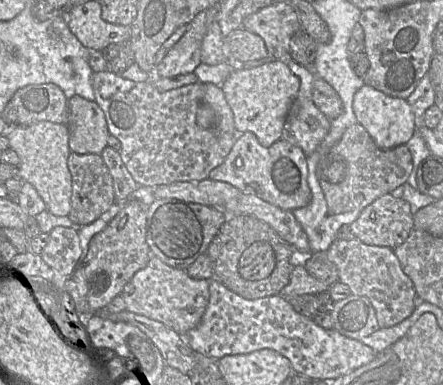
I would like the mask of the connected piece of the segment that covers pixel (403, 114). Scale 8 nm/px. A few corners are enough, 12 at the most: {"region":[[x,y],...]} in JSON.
{"region":[[364,84],[354,95],[359,124],[380,149],[415,132],[407,101]]}

